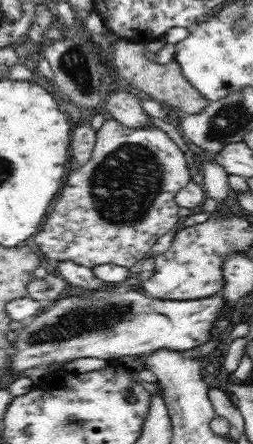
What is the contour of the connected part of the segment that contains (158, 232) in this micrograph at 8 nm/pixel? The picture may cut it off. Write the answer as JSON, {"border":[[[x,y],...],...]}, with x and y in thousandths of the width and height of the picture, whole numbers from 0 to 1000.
{"border":[[[455,268],[419,270],[407,282],[379,293],[379,322],[368,331],[356,358],[308,381],[277,387],[265,410],[257,410],[253,421],[241,426],[237,441],[225,441],[225,448],[217,448],[209,473],[194,477],[186,495],[170,500],[170,514],[162,514],[158,523],[138,527],[138,547],[162,563],[162,574],[174,583],[221,588],[225,592],[296,590],[300,595],[352,606],[368,606],[395,597],[447,595],[514,606],[597,565],[597,559],[605,559],[605,552],[628,536],[668,520],[692,520],[692,509],[700,509],[700,500],[708,500],[715,486],[708,486],[711,464],[688,446],[711,423],[739,419],[739,412],[755,403],[751,394],[755,387],[747,387],[731,345],[723,345],[723,338],[715,338],[715,333],[708,333],[708,329],[700,329],[644,293],[609,284],[573,284],[573,288],[502,288]]]}

